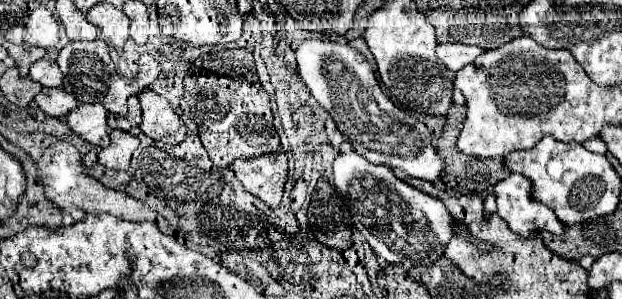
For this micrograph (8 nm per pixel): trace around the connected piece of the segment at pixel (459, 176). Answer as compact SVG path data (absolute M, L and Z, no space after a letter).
M452 105L444 133L442 137L434 143L440 151L440 159L444 161L444 171L442 171L442 183L458 193L484 193L490 187L494 187L498 181L510 175L510 169L504 165L504 159L478 159L478 157L468 157L456 149L456 139L462 131L462 123L466 119L466 105Z

